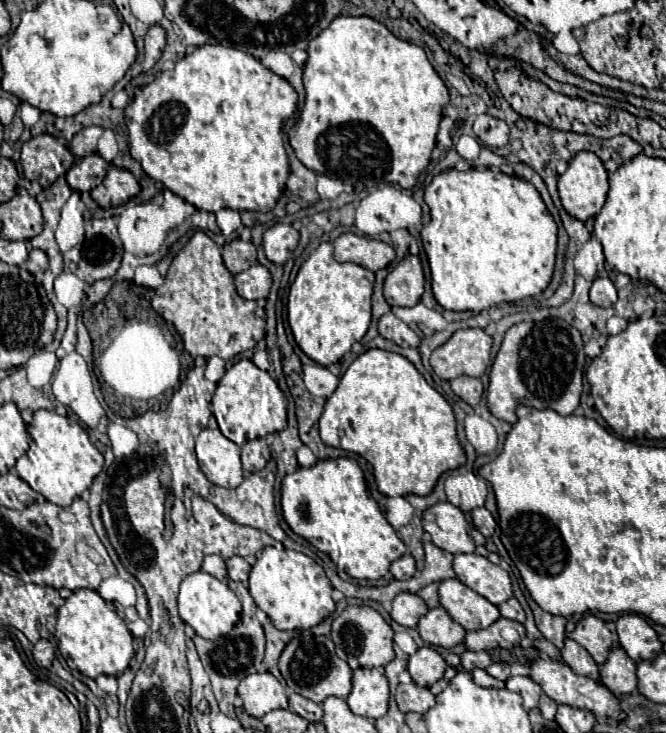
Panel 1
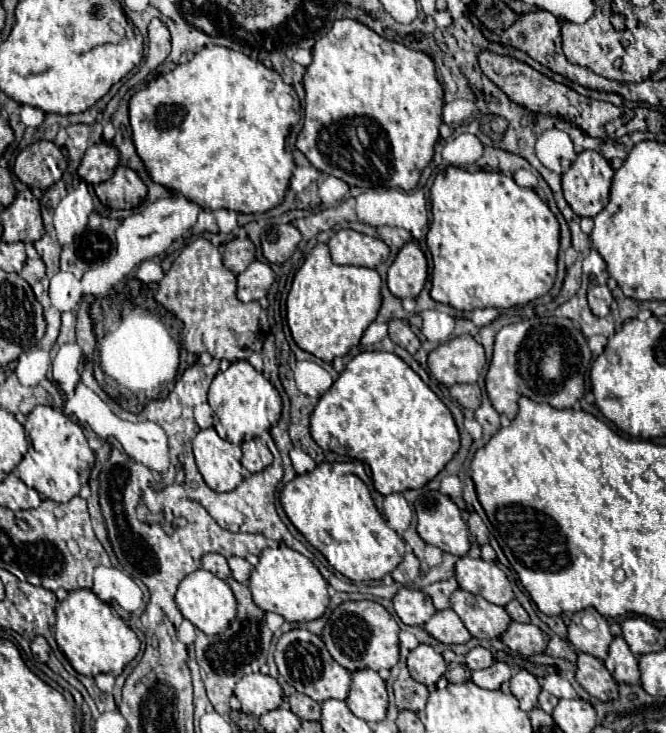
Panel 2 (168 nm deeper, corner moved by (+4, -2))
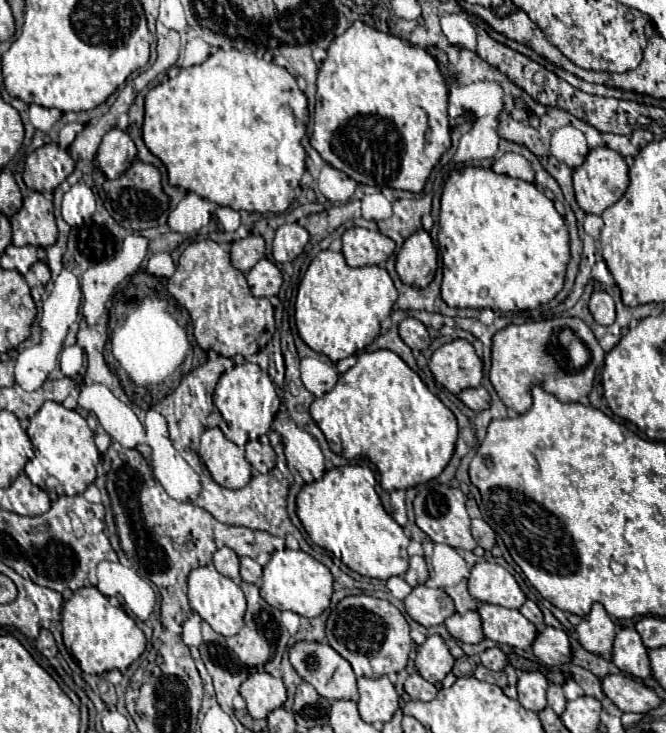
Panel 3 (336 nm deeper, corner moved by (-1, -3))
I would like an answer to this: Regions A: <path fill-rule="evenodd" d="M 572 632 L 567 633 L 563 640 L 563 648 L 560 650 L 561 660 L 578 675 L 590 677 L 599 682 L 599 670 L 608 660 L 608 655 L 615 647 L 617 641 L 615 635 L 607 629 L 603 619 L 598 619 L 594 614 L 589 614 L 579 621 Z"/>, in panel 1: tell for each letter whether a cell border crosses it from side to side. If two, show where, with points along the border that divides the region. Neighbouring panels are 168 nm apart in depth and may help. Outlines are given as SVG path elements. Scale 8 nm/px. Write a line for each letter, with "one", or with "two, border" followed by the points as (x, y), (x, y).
A: two, border (567, 636), (573, 638), (600, 666)

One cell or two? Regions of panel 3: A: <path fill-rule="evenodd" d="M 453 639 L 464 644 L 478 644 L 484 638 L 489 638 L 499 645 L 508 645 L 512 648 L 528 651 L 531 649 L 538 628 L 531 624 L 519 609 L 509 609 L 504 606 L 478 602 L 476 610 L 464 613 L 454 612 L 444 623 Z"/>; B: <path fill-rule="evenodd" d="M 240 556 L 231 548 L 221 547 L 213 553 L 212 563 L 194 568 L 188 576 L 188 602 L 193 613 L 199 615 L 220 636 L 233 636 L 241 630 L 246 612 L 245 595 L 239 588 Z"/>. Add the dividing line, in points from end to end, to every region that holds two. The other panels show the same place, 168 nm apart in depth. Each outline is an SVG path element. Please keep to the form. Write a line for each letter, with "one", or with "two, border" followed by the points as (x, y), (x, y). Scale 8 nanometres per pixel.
A: two, border (476, 610), (480, 617), (482, 634), (485, 637)
B: two, border (212, 562), (212, 565), (220, 573), (226, 575), (238, 585)

